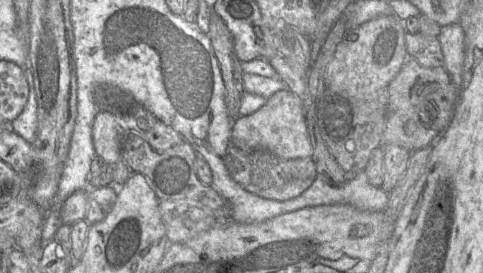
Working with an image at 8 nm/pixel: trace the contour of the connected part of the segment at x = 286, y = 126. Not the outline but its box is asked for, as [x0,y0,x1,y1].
[231,88,312,160]

